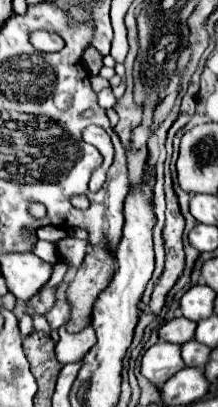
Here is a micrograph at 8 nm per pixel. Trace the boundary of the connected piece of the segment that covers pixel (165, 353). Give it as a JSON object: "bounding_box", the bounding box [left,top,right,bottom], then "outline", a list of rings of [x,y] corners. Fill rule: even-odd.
{"bounding_box":[141,341,185,387],"outline":[[[157,341],[153,347],[149,347],[141,359],[141,375],[157,387],[173,377],[181,367],[185,367],[185,363],[181,361],[179,347],[165,341]]]}

